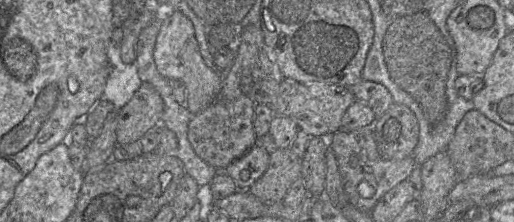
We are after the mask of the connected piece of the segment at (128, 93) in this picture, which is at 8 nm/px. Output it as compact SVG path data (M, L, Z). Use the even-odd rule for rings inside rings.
M112 40L108 46L109 76L100 99L112 102L115 109L123 107L140 88L142 81L135 62L125 64L121 59L120 44Z

